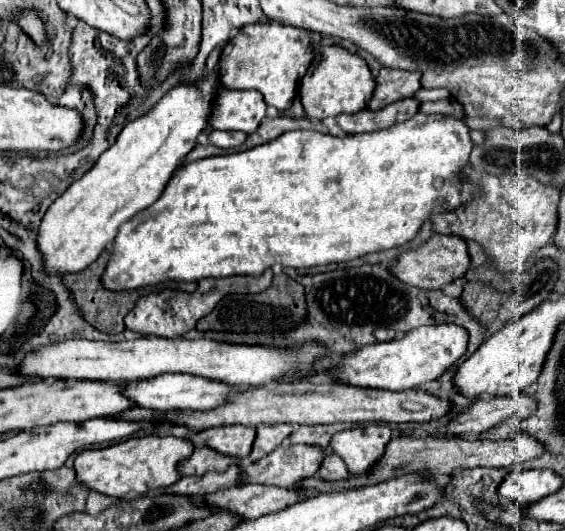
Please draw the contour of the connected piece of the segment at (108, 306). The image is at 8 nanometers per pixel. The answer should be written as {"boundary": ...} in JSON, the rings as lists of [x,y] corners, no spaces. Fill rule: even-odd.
{"boundary":[[[104,250],[96,262],[92,262],[88,268],[84,268],[82,272],[76,272],[76,274],[64,274],[62,280],[64,284],[72,290],[74,294],[74,300],[78,302],[84,318],[94,326],[98,328],[100,332],[106,332],[106,334],[118,334],[124,330],[124,316],[134,308],[134,302],[144,296],[144,288],[138,288],[138,290],[126,290],[126,292],[114,292],[114,290],[108,290],[104,288],[102,284],[102,274],[104,274],[104,268],[110,260],[112,252],[110,250]]]}

